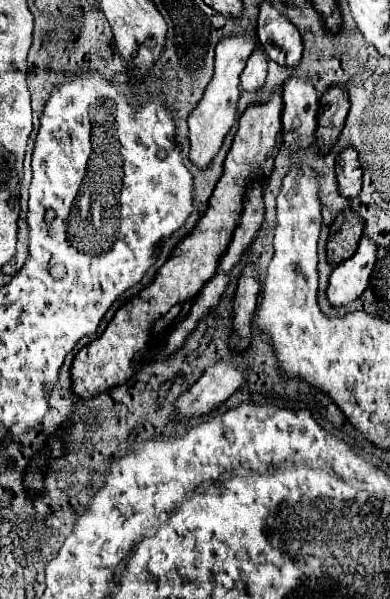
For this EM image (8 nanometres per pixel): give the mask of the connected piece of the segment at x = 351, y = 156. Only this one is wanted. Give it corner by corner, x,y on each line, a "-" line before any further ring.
353,146
343,148
343,152
337,156
335,170
339,180
339,192
345,198
355,198
361,190
361,166
357,150

